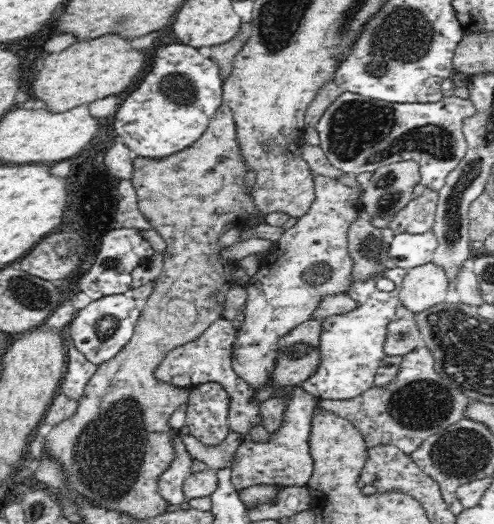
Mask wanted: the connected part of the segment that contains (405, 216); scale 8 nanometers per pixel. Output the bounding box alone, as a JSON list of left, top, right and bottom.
[389,187,439,235]

